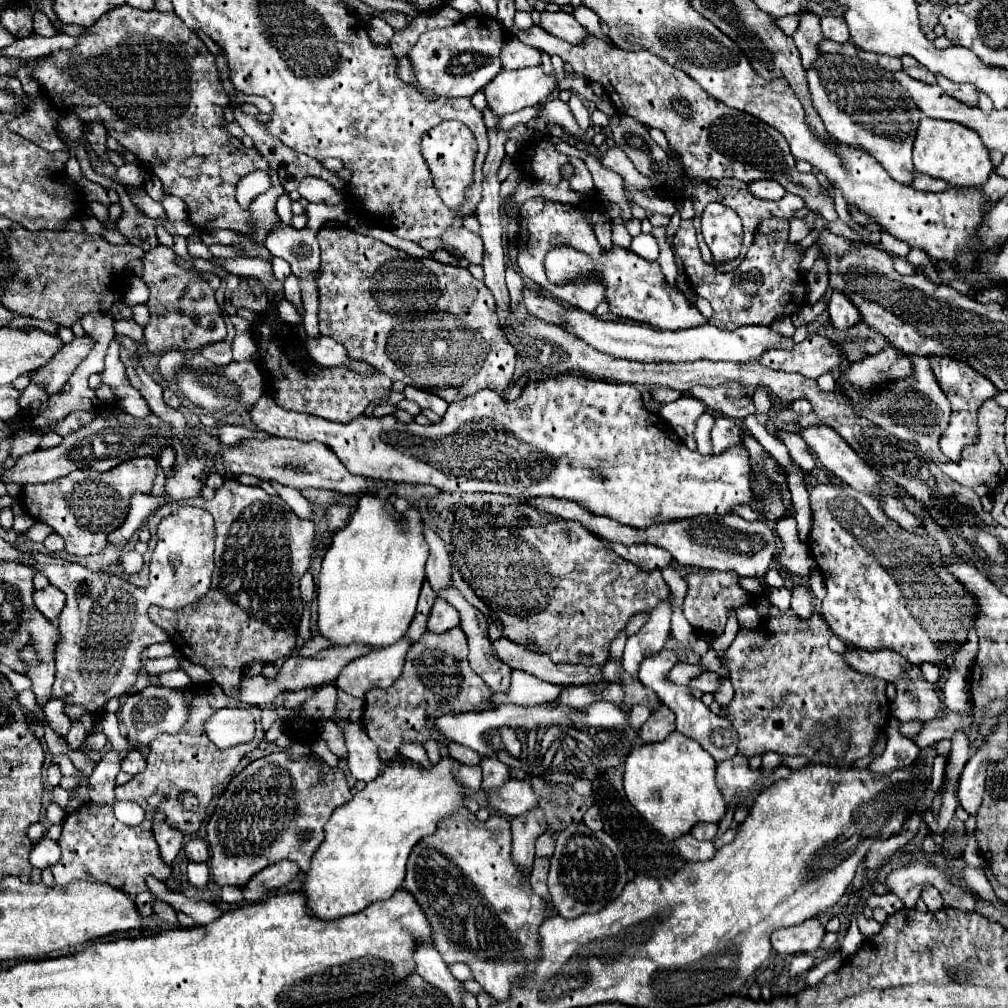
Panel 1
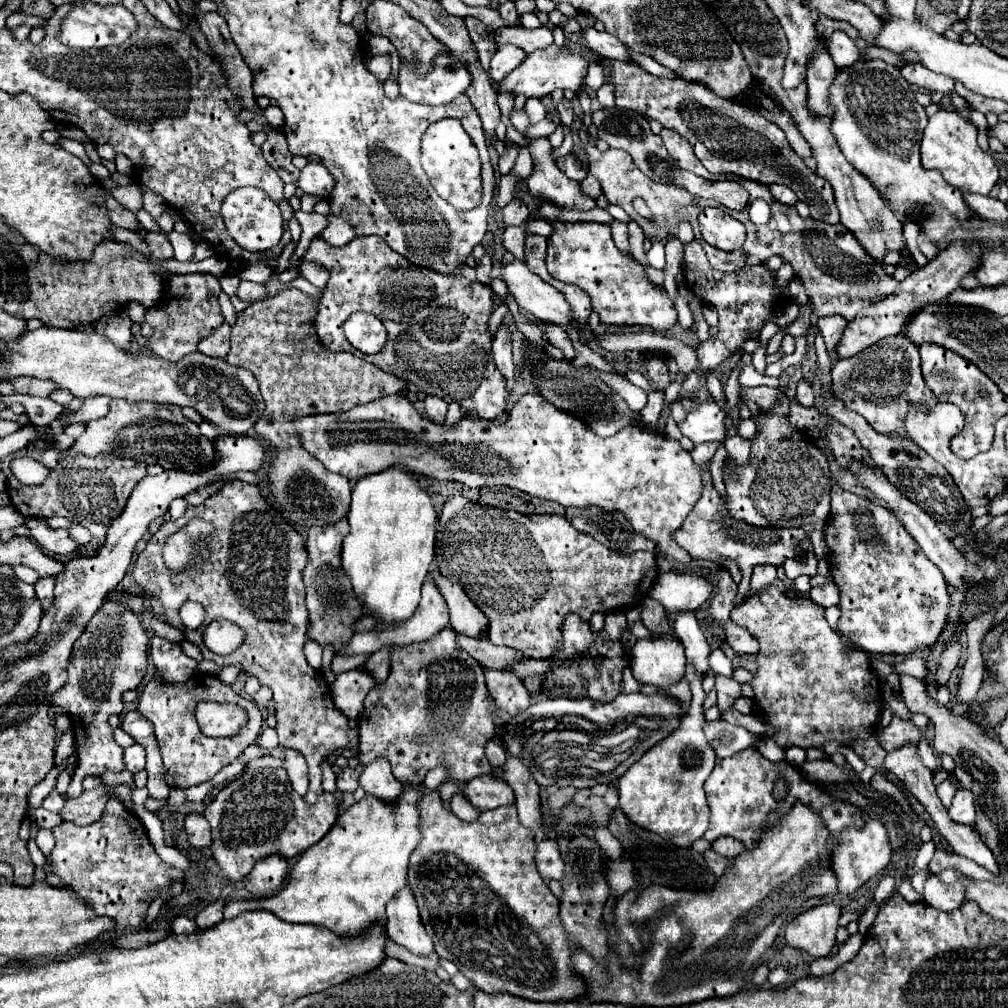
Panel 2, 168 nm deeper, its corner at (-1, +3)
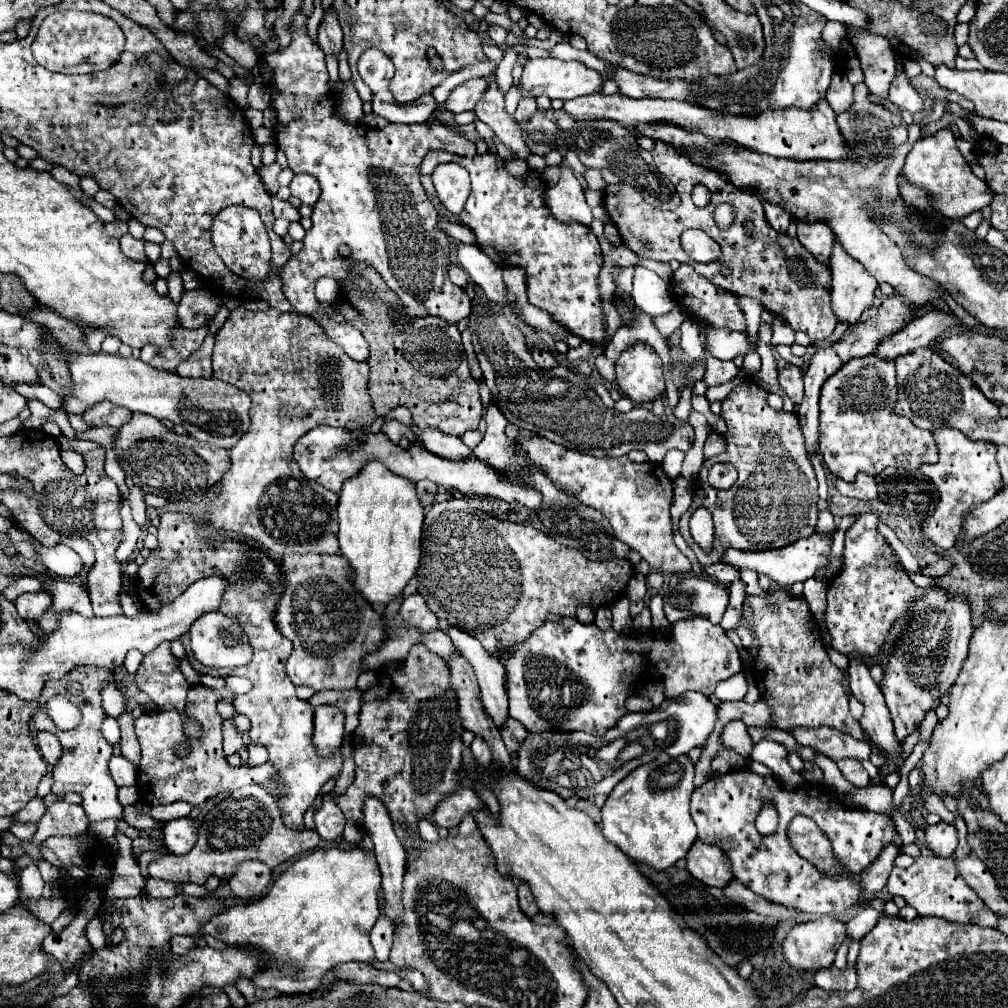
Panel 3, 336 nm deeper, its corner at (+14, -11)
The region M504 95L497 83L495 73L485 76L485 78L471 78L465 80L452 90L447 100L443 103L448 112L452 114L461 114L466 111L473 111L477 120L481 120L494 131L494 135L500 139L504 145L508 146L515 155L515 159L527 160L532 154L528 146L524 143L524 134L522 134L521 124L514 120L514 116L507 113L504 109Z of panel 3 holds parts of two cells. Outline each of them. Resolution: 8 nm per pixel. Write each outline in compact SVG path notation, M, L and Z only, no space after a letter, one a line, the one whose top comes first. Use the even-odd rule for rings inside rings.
M493 73L484 79L487 87L473 110L477 120L492 128L494 135L513 151L515 159L527 160L532 152L524 143L521 124L504 109L505 93L498 87L497 76Z
M483 77L465 80L452 90L447 100L443 103L448 112L461 114L466 111L473 111L481 95L487 87L487 82Z

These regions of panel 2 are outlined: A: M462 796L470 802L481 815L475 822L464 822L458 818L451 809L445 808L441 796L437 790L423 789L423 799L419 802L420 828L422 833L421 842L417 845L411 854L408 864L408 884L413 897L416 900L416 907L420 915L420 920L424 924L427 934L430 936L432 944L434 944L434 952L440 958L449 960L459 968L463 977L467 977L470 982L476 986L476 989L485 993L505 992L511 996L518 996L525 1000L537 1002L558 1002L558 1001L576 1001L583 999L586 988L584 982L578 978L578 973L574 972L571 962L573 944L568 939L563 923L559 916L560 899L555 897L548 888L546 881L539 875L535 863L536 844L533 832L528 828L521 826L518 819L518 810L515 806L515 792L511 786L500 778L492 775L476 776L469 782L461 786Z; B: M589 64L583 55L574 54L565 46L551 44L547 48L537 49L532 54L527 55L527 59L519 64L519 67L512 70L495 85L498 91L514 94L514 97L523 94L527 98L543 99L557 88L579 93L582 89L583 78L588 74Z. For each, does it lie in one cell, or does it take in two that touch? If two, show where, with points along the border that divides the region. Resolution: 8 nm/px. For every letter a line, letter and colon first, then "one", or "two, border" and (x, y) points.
A: two, border (514, 805), (494, 807), (480, 812)
B: one

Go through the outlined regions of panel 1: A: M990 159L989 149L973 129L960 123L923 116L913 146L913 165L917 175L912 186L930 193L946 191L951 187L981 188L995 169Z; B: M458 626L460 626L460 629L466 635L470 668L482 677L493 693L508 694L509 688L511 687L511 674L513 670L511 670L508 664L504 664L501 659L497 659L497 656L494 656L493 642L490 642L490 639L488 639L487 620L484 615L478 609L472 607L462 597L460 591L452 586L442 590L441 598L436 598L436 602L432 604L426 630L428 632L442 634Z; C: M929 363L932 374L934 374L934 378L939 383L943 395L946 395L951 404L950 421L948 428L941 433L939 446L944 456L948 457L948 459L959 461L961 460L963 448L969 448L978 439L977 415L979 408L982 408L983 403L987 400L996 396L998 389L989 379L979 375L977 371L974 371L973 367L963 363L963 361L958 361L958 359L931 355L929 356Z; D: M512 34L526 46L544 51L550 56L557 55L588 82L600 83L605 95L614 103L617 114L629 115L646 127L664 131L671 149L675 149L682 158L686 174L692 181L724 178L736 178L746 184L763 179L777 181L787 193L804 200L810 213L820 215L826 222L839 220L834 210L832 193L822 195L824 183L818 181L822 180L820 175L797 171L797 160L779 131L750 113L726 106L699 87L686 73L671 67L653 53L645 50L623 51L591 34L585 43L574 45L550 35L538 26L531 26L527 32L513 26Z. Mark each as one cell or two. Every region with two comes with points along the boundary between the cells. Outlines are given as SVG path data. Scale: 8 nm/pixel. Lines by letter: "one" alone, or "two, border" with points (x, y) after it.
A: two, border (917, 173), (921, 172), (929, 176), (942, 178), (952, 186)
B: two, border (441, 598), (457, 612), (459, 625)
C: one
D: one

